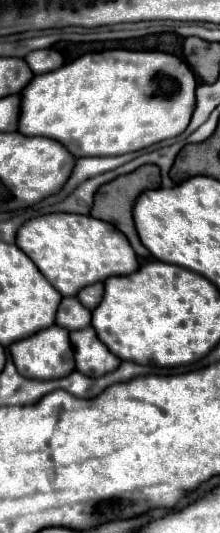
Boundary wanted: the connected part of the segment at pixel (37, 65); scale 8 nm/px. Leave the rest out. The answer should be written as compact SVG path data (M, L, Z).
M39 49L39 51L31 51L27 57L25 57L29 69L39 75L39 73L49 73L49 71L55 71L63 65L63 57L61 53L57 53L55 49Z

